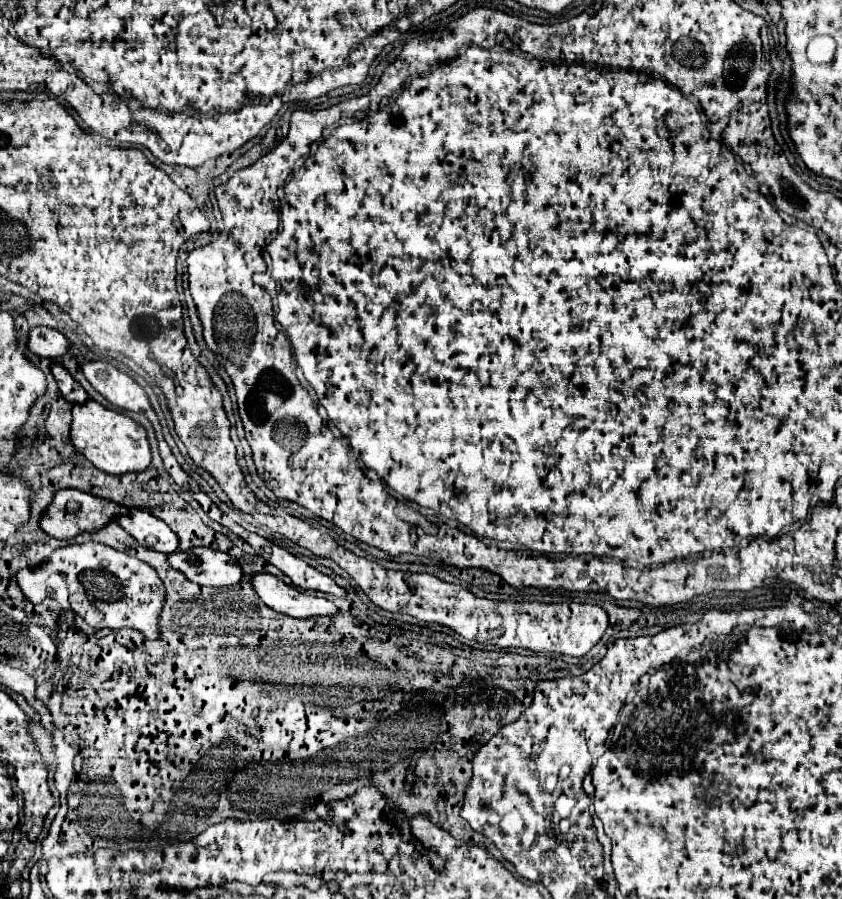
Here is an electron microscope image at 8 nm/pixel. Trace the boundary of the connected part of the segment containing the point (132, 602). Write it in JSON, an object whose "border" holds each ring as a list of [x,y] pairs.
{"border":[[[97,542],[71,544],[65,548],[57,548],[37,568],[19,570],[15,576],[23,594],[35,604],[45,598],[67,602],[69,592],[83,590],[89,596],[89,600],[95,602],[95,606],[105,614],[103,626],[107,628],[129,626],[129,628],[137,628],[151,640],[159,638],[157,616],[161,612],[163,592],[165,592],[161,578],[149,564],[125,552],[117,552]]]}

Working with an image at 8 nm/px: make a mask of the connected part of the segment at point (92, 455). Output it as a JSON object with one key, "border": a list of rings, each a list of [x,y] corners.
{"border":[[[87,400],[85,404],[75,404],[69,430],[69,440],[77,452],[81,452],[95,468],[109,474],[125,474],[125,472],[141,472],[151,466],[151,450],[147,442],[147,432],[135,420],[115,410],[103,408],[95,400]]]}

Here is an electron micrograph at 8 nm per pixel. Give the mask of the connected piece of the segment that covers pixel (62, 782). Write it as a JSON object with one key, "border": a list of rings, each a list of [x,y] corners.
{"border":[[[43,712],[43,726],[53,734],[55,740],[55,754],[57,754],[57,774],[55,774],[55,788],[61,794],[61,800],[65,802],[65,794],[69,788],[69,782],[73,778],[73,750],[69,750],[69,744],[65,738],[61,738],[61,732],[55,728],[51,712]]]}

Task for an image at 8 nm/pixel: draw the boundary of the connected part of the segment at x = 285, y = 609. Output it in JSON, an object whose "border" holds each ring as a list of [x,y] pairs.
{"border":[[[255,572],[249,578],[249,584],[253,586],[263,604],[291,618],[332,615],[339,611],[327,599],[307,592],[297,592],[293,586],[287,586],[283,580],[269,572]]]}

